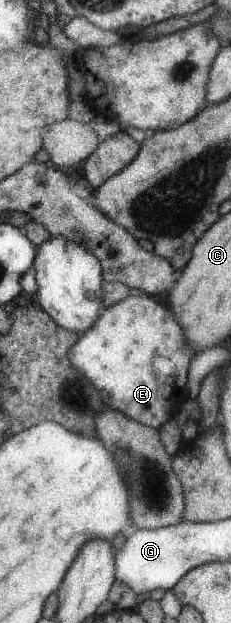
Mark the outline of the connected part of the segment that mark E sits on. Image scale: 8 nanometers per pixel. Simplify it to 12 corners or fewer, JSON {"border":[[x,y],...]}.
{"border":[[147,293],[107,308],[69,360],[106,405],[156,429],[193,354]]}

